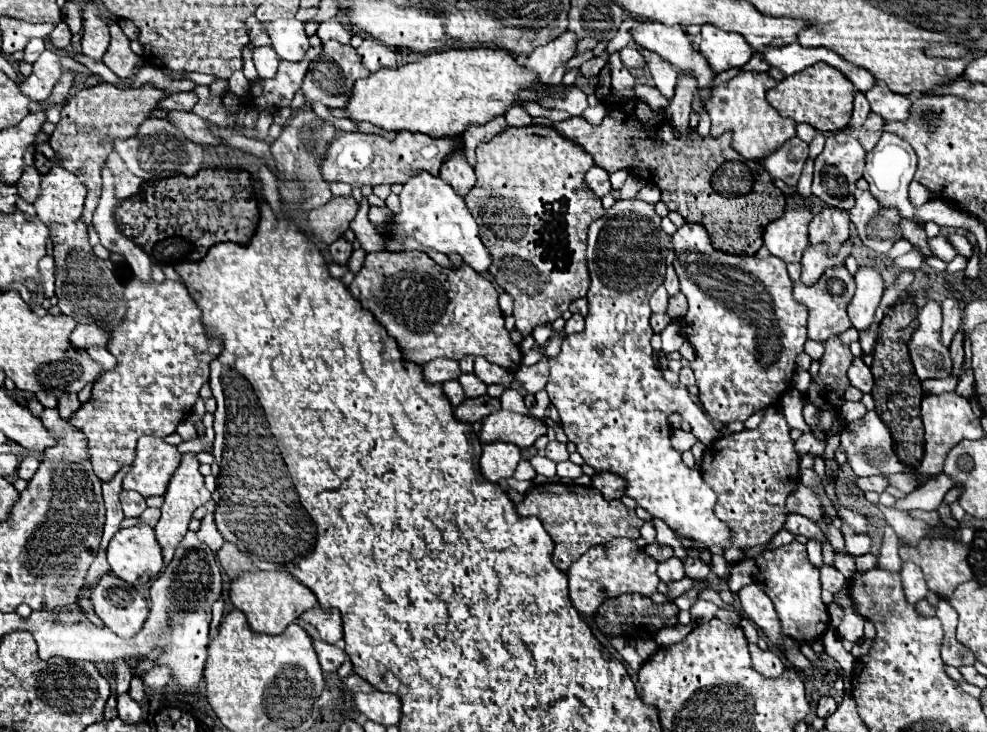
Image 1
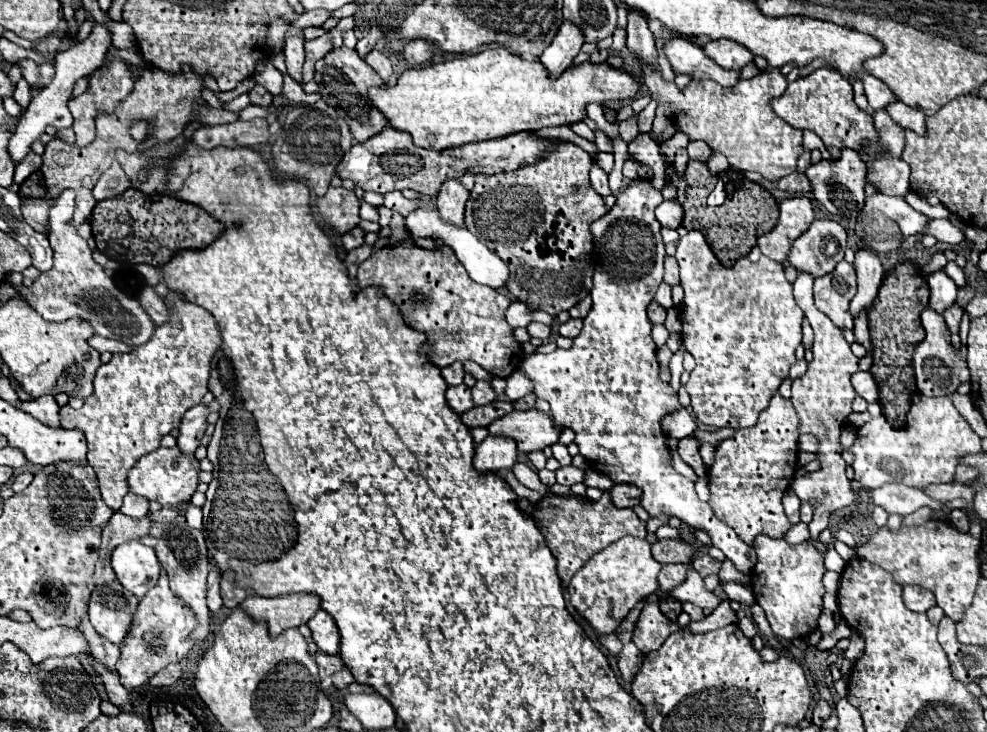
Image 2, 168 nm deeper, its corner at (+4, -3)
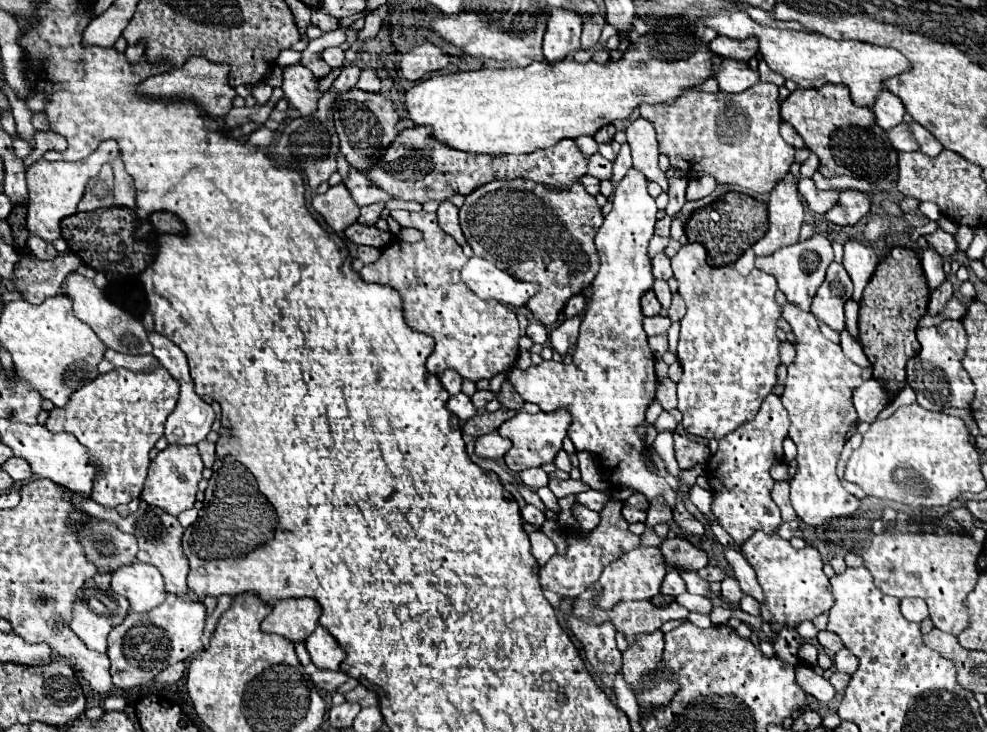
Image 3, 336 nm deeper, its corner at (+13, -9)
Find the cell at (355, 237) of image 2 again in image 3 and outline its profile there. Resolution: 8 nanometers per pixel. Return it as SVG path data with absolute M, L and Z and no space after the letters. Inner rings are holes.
M353 223L351 227L345 229L345 237L357 245L371 245L371 247L387 247L389 243L395 241L395 235L389 231L381 231L375 225L363 225L363 223Z

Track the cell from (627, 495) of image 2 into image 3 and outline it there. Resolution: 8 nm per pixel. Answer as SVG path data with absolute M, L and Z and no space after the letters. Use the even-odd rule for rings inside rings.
M635 493L623 503L623 517L629 523L645 523L647 509L649 509L649 501L645 499L645 495Z

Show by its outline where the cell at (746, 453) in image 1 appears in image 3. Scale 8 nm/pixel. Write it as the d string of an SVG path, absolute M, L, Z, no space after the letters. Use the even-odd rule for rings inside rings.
M769 393L755 419L725 435L719 441L717 453L707 463L707 481L713 491L713 513L737 545L745 543L755 531L771 535L781 525L781 513L771 499L771 489L775 481L771 479L769 469L783 461L783 439L787 437L787 431L787 411L781 399Z

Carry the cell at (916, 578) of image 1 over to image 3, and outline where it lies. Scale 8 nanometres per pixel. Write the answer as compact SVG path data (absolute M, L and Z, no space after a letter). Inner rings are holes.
M901 599L901 613L905 619L913 623L921 623L923 619L929 617L927 603L923 599Z

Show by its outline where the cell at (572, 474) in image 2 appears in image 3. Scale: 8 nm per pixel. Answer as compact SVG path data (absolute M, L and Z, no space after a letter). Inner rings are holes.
M551 479L551 481L549 481L549 489L553 491L553 495L555 495L557 499L561 499L561 497L571 495L571 493L583 493L583 491L589 489L589 485L583 483L583 481L573 481L573 479L569 479L569 481Z

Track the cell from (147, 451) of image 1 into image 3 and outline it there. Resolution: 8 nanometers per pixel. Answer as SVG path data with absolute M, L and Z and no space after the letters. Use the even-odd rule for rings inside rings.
M169 445L165 451L161 451L149 467L149 475L141 493L141 499L145 499L153 507L161 507L163 511L171 515L179 515L187 509L193 507L195 495L197 495L197 485L203 479L203 461L195 445L191 447L181 447L181 445Z

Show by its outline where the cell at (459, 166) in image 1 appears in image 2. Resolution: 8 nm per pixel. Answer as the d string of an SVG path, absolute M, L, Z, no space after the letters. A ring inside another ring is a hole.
M448 179L442 183L438 191L438 209L440 215L456 225L464 225L464 205L468 201L468 189L460 183L460 179Z

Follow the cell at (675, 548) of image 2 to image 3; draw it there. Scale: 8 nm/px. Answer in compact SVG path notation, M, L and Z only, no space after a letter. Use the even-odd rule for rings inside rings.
M675 537L675 539L665 539L663 545L659 547L667 565L669 567L683 567L683 569L701 569L709 563L709 557L703 549L695 547L693 543L689 543L687 539Z

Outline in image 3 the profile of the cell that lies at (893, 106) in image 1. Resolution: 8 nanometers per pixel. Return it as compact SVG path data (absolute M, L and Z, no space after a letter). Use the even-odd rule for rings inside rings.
M911 123L911 131L913 131L913 137L917 139L921 151L929 157L937 157L941 151L943 151L943 145L919 123Z

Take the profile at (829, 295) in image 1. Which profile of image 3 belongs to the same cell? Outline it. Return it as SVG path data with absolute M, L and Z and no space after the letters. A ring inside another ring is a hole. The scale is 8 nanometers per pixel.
M831 263L827 269L827 277L823 285L817 289L817 295L813 297L811 313L825 321L831 329L843 331L845 329L845 317L843 307L853 295L853 283L841 263Z

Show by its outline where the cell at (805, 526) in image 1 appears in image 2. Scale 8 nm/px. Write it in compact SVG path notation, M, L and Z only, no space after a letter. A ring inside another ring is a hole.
M791 489L784 493L782 504L788 519L790 519L790 523L792 525L800 523L800 499Z

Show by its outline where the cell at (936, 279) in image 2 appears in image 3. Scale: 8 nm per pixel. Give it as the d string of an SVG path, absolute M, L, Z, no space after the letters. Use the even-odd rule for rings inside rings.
M927 247L921 255L921 265L923 265L923 271L925 271L925 277L927 277L927 283L929 283L929 289L937 289L943 279L945 279L945 273L943 273L943 257L933 251L933 247Z

